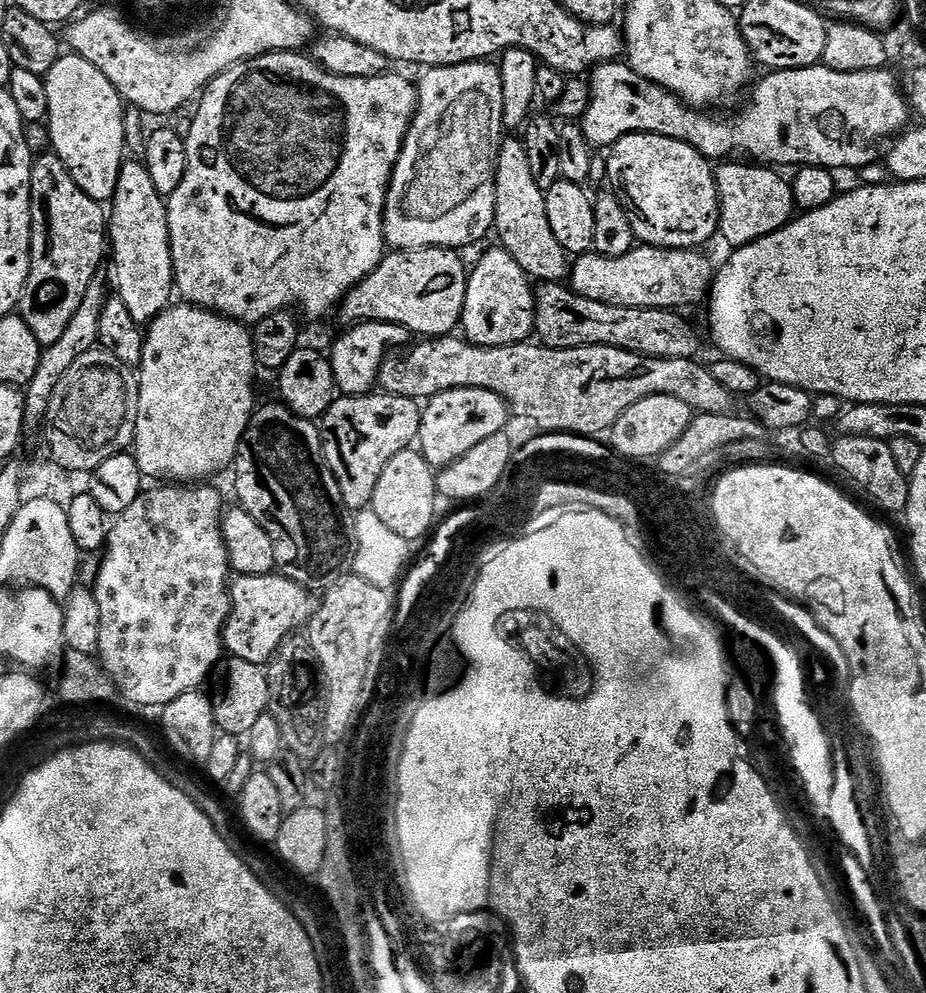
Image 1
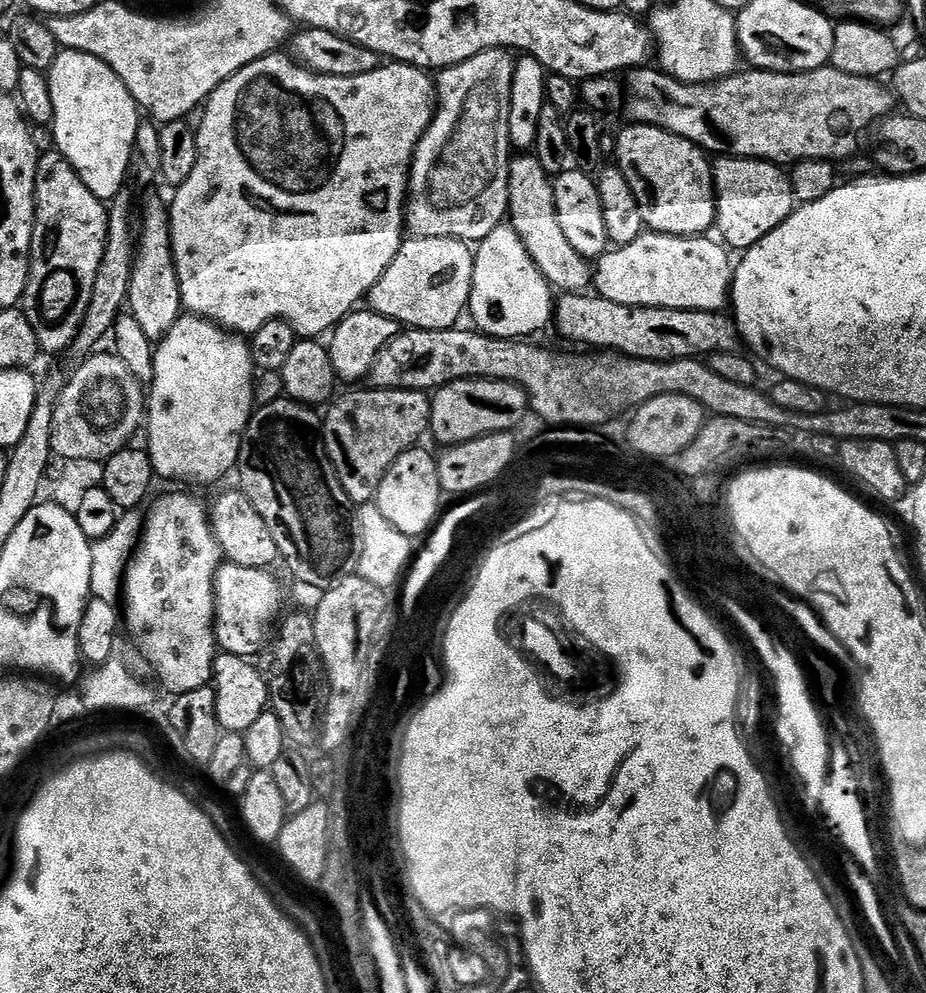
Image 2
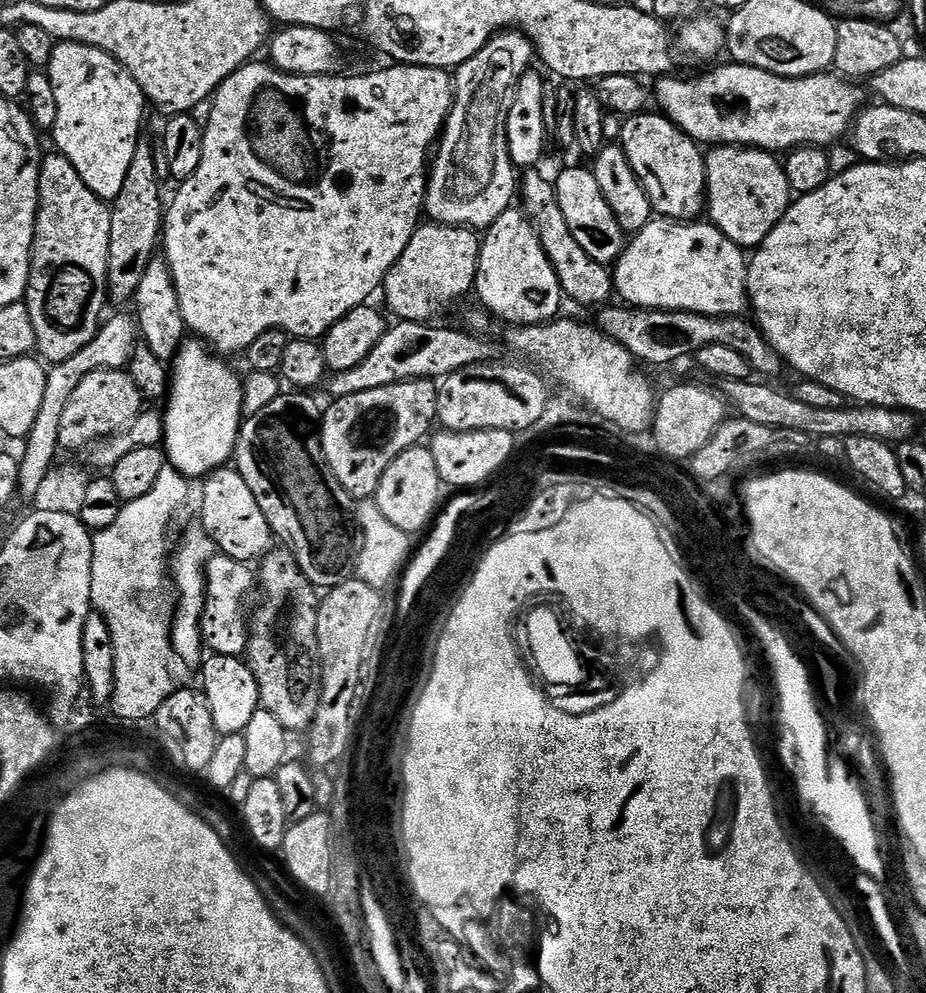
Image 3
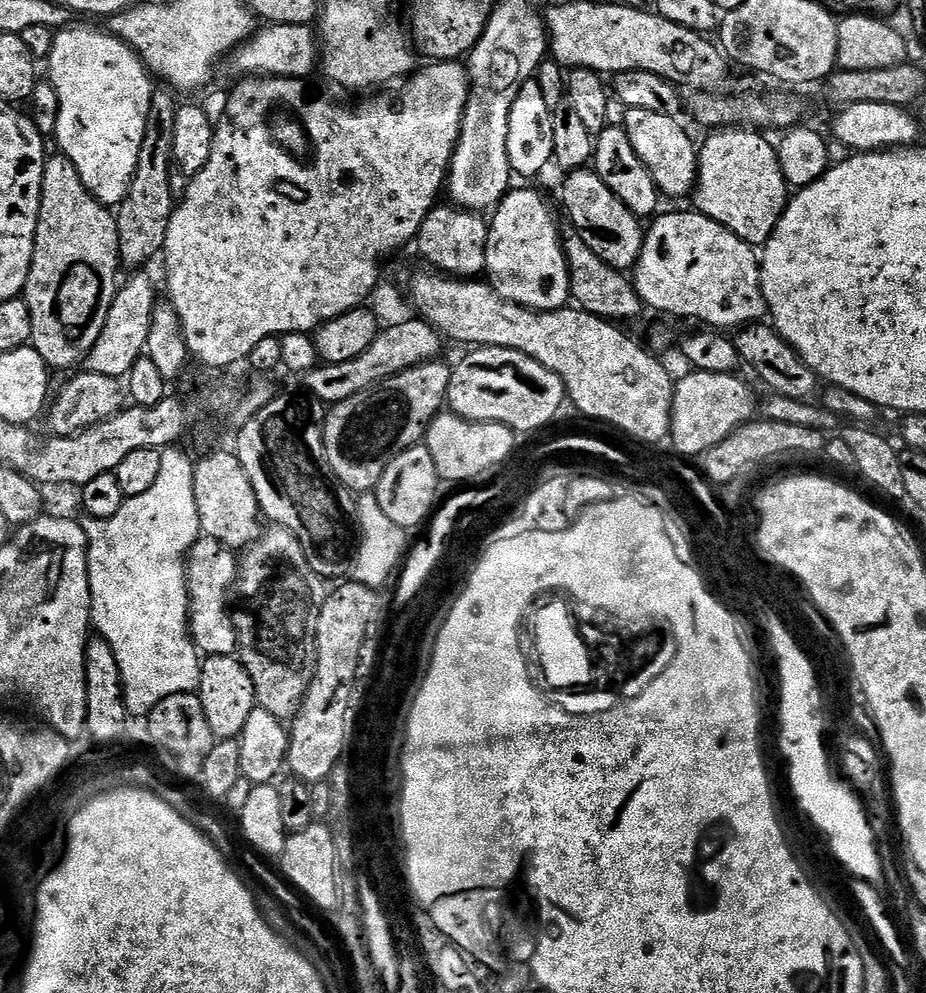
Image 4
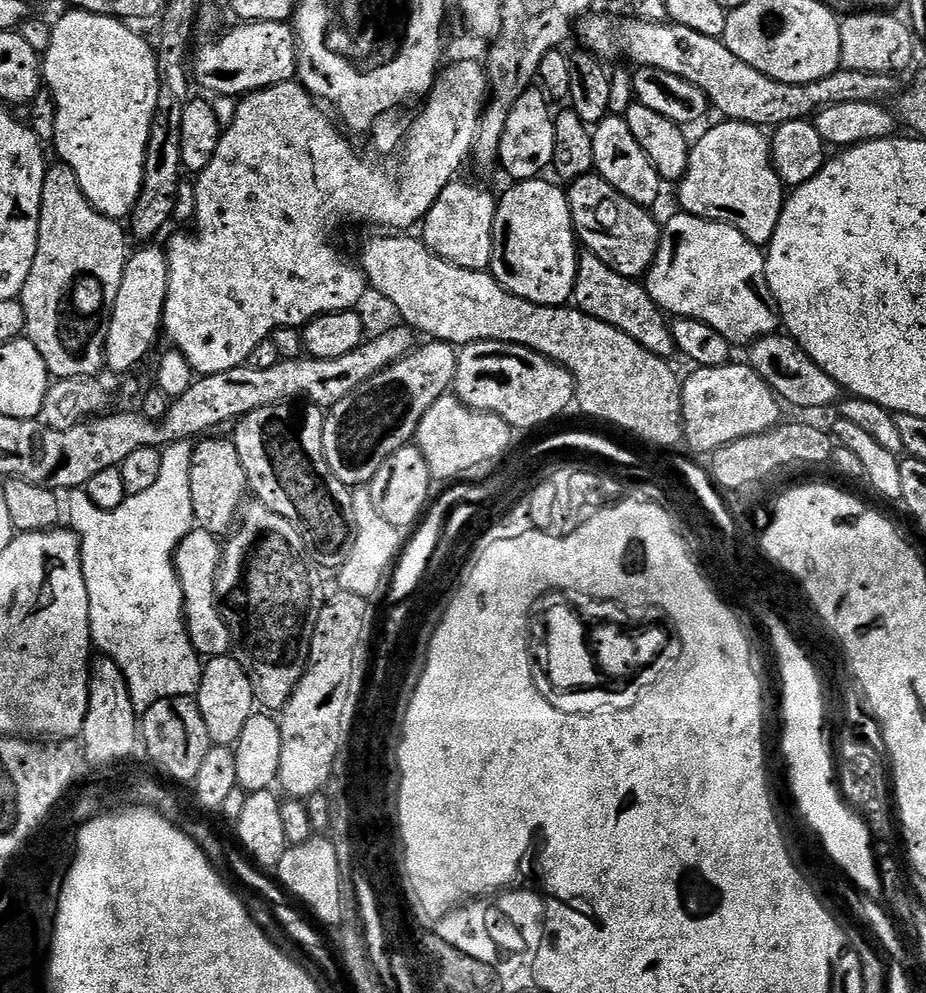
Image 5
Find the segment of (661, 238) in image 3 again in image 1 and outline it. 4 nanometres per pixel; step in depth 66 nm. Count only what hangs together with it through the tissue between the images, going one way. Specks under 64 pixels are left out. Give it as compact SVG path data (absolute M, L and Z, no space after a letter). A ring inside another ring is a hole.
M637 246L621 256L603 256L601 252L585 252L570 264L570 287L582 298L619 308L671 308L684 310L687 304L696 304L709 295L714 279L714 264L694 248L650 248Z

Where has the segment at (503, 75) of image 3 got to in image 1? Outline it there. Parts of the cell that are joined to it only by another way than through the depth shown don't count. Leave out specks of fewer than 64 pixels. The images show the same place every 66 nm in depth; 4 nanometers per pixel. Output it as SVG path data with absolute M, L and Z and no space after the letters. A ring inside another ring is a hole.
M472 60L469 64L428 68L425 73L418 80L416 116L392 171L384 203L384 238L387 247L398 252L476 244L496 223L496 160L506 136L500 69L488 60Z

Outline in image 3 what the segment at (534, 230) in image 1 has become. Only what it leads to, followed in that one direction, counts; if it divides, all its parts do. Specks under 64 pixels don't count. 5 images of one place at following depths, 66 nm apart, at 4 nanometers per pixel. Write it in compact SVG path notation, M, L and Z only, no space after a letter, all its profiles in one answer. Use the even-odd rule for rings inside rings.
M540 170L525 171L518 184L518 196L521 201L524 199L522 211L536 228L542 250L546 250L546 258L550 258L556 271L561 293L567 299L569 296L576 304L607 305L611 301L608 299L613 299L614 296L612 272L605 265L594 262L594 258L590 258L586 250L582 250L578 242L574 242L566 226L566 218L562 218L562 206L558 206L555 183L551 179L547 180Z

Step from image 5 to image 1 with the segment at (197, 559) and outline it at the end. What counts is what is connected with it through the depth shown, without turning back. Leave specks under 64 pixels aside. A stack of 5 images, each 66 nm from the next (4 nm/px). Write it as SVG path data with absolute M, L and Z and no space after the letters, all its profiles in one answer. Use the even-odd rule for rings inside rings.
M273 574L270 576L242 576L237 575L234 580L234 611L232 613L232 619L229 620L227 626L224 628L224 647L226 649L227 655L229 657L245 660L246 662L254 662L261 666L267 665L271 661L272 657L276 655L284 646L285 640L289 639L293 634L299 633L296 632L300 627L311 625L313 617L315 616L318 609L318 600L309 589L303 588L298 582L294 582L283 574Z

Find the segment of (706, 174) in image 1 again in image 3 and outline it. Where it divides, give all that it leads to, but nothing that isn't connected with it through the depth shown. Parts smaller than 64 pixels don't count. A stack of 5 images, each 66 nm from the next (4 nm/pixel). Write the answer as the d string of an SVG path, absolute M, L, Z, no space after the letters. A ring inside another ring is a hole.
M652 110L629 116L621 124L624 125L620 128L618 143L626 154L630 170L638 178L642 190L646 190L653 213L665 220L695 221L699 217L696 215L699 212L701 215L706 208L706 156L701 145L671 124L667 116Z

